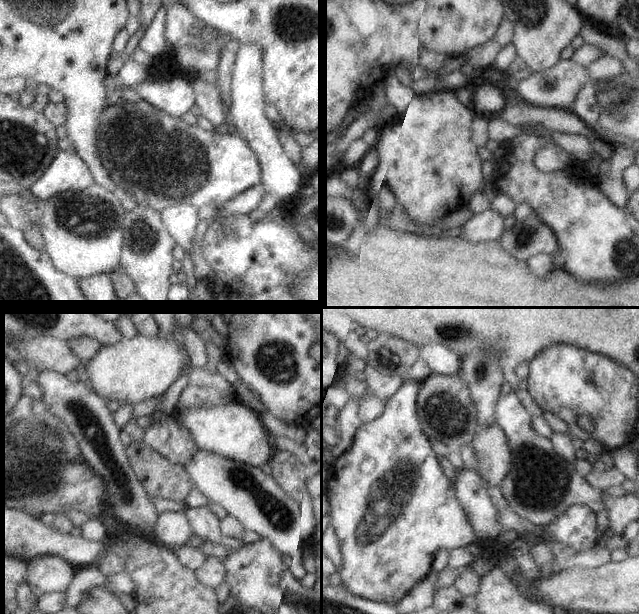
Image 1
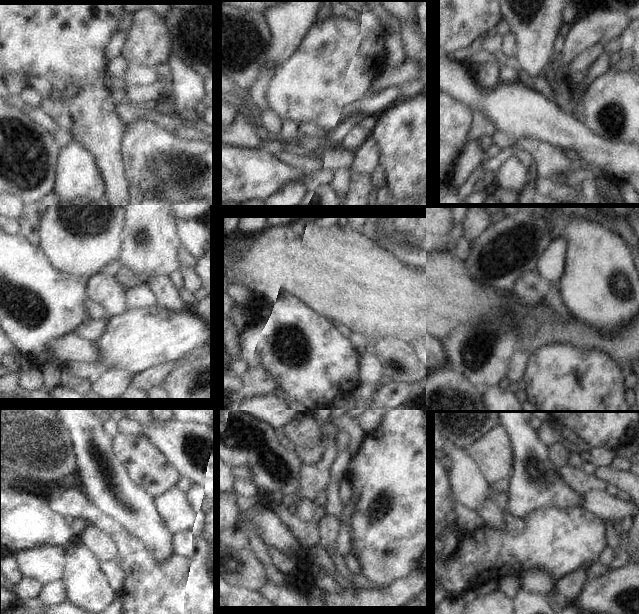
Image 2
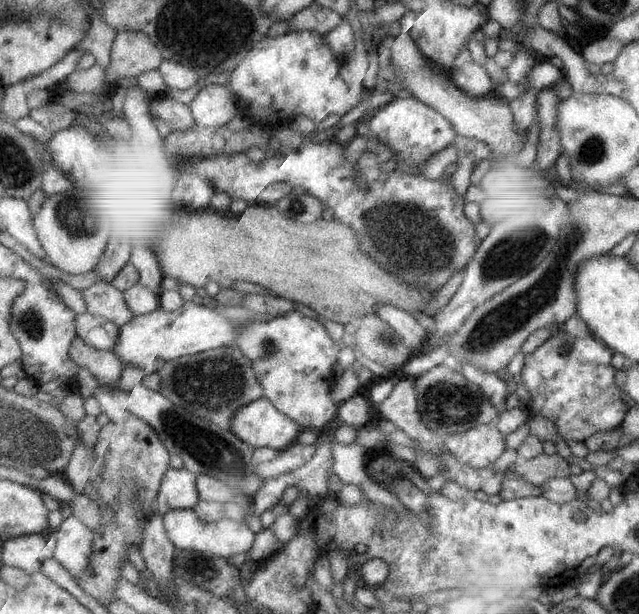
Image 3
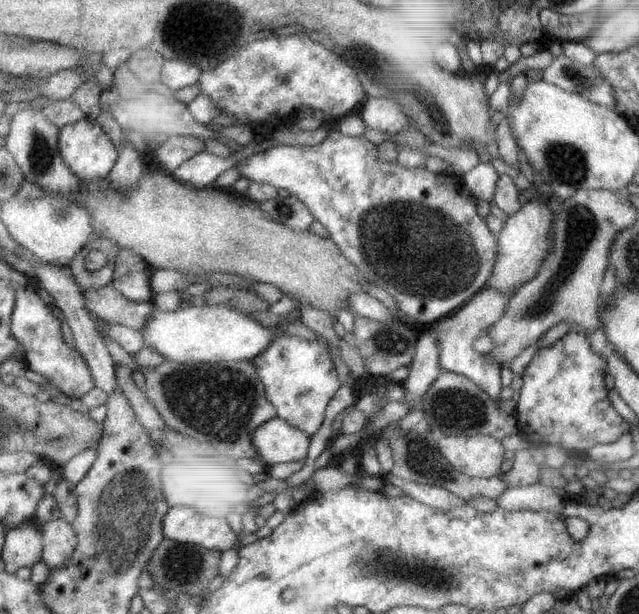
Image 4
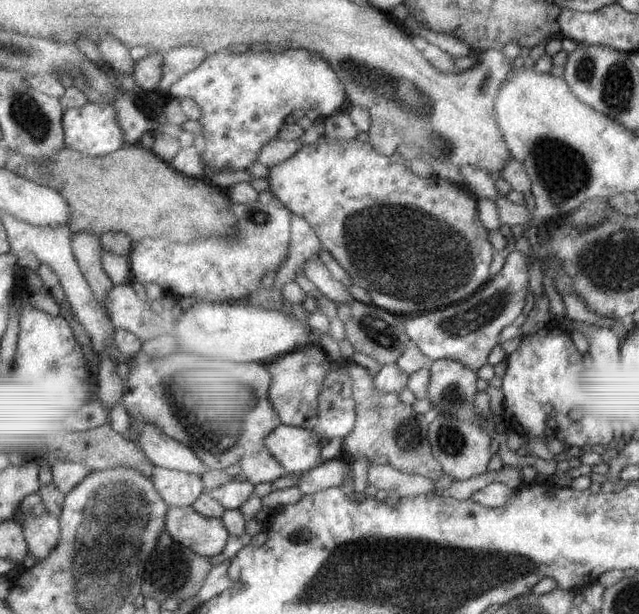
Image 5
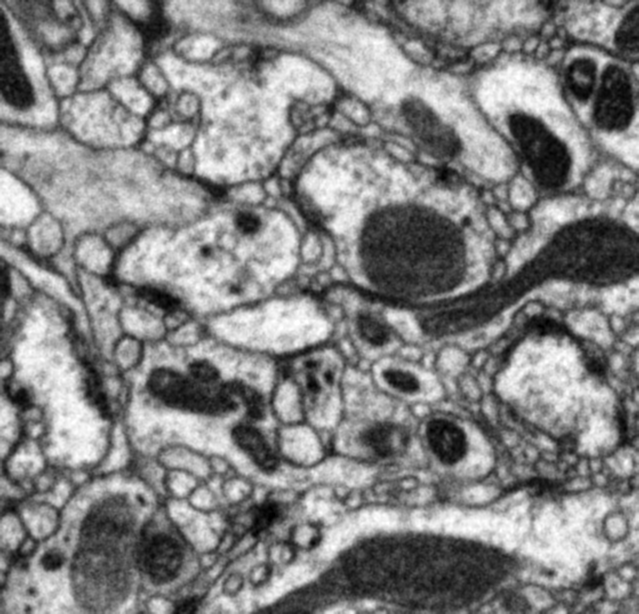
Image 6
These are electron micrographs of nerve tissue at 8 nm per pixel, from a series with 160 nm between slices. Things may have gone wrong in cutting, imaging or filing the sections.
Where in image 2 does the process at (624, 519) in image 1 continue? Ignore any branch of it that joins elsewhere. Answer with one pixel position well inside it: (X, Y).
(607, 507)

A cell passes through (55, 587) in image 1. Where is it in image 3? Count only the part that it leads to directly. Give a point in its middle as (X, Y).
(29, 552)

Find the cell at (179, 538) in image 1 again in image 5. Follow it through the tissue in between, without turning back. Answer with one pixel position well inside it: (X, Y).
(183, 489)

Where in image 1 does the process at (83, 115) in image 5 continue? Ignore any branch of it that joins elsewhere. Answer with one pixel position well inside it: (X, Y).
(69, 173)

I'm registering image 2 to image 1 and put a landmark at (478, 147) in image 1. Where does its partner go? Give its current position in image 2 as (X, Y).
(475, 150)

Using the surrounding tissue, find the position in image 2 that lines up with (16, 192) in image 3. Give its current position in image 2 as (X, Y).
(15, 199)

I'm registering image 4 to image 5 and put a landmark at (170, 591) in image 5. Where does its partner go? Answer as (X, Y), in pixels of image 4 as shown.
(171, 583)

